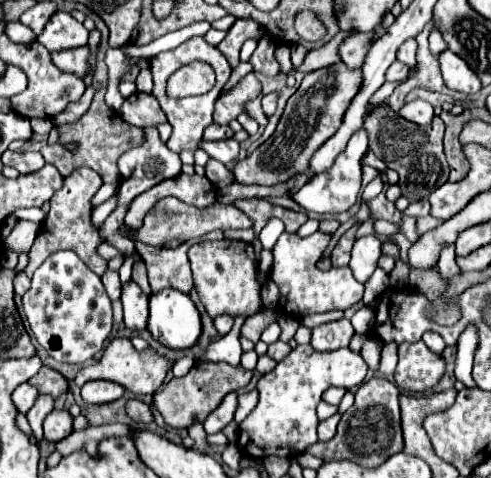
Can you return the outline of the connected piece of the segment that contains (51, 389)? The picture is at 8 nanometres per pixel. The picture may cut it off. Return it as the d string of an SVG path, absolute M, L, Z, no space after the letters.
M42 365L42 369L28 383L32 387L36 387L40 395L52 395L54 399L70 389L68 379L62 373L58 373L52 367L48 367L48 365Z

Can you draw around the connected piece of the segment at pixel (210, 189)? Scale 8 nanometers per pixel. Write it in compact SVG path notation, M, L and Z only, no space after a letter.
M180 173L172 179L166 179L158 183L156 187L144 191L144 195L138 195L134 205L140 205L144 211L150 211L150 207L158 201L158 197L178 197L180 201L188 205L196 205L200 209L210 207L216 203L216 187L210 183L208 177L200 175L186 175Z

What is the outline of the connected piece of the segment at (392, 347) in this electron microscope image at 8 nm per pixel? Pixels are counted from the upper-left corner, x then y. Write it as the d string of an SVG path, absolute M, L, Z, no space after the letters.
M388 343L382 347L382 361L380 361L380 373L382 375L394 375L398 363L398 343Z

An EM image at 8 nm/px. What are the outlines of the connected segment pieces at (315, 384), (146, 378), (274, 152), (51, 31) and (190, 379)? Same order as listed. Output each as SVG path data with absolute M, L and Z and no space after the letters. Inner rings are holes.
M298 345L282 359L274 371L266 373L258 381L260 399L256 409L242 421L238 447L244 455L266 457L300 455L310 443L316 443L316 405L320 395L328 387L358 387L366 377L368 366L360 352L346 349L336 351L316 351L312 345ZM254 443L254 445L252 445Z
M114 337L110 341L110 345L104 349L104 355L100 361L96 361L94 365L90 367L84 367L78 371L74 383L78 387L82 387L84 383L88 381L94 381L94 379L106 379L106 381L114 381L114 383L120 383L122 387L134 391L134 393L142 393L142 395L152 395L152 391L156 391L164 377L166 377L166 369L170 367L172 363L168 363L166 359L162 359L154 349L146 349L146 351L136 351L134 345L130 343L128 337Z
M330 65L326 69L308 73L302 79L302 85L298 87L298 91L288 99L274 135L268 141L264 141L244 161L236 163L234 167L236 181L260 183L260 185L274 185L274 183L286 181L294 173L302 171L300 155L304 155L304 163L308 169L308 161L312 153L338 131L344 111L348 109L352 97L358 93L360 83L362 83L360 69L350 71L346 65Z
M56 11L48 21L46 29L42 31L42 35L36 37L36 41L42 43L50 53L86 47L88 29L80 21L76 21L72 15L64 11Z
M202 361L196 363L186 377L172 379L164 389L158 389L152 395L152 405L162 413L166 423L176 429L186 429L194 423L202 423L224 399L226 393L238 391L240 387L246 387L252 379L252 371L246 371L244 367L232 367L228 363L214 363L214 361Z

